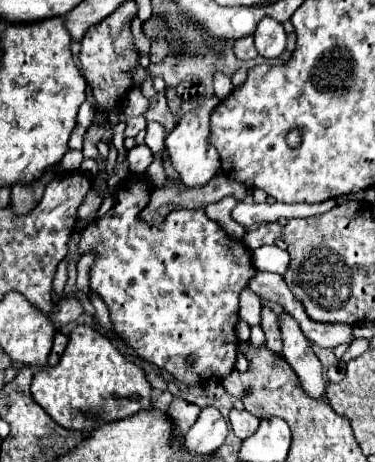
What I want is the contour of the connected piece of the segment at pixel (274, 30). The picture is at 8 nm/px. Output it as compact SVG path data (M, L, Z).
M263 18L255 30L255 48L263 58L277 58L285 50L285 30L273 18Z

